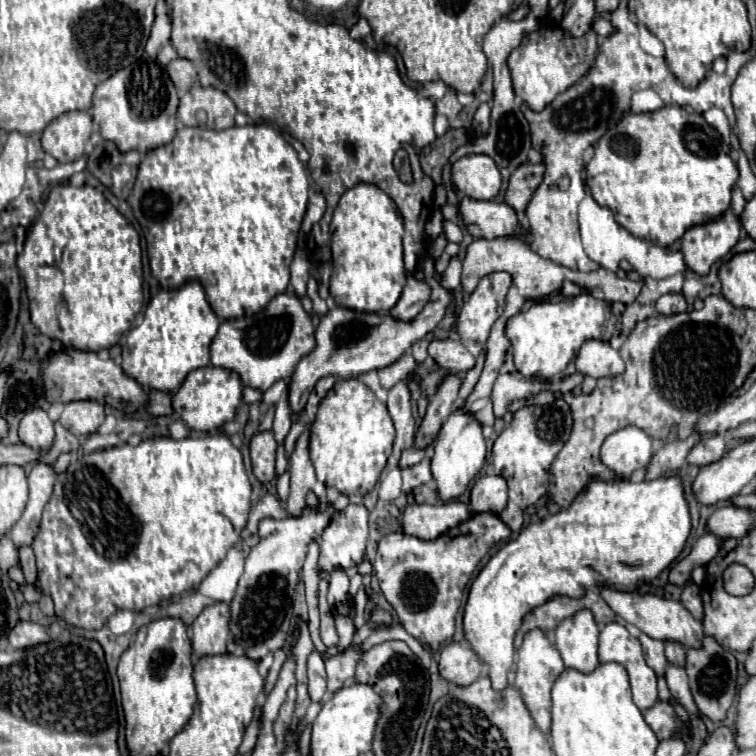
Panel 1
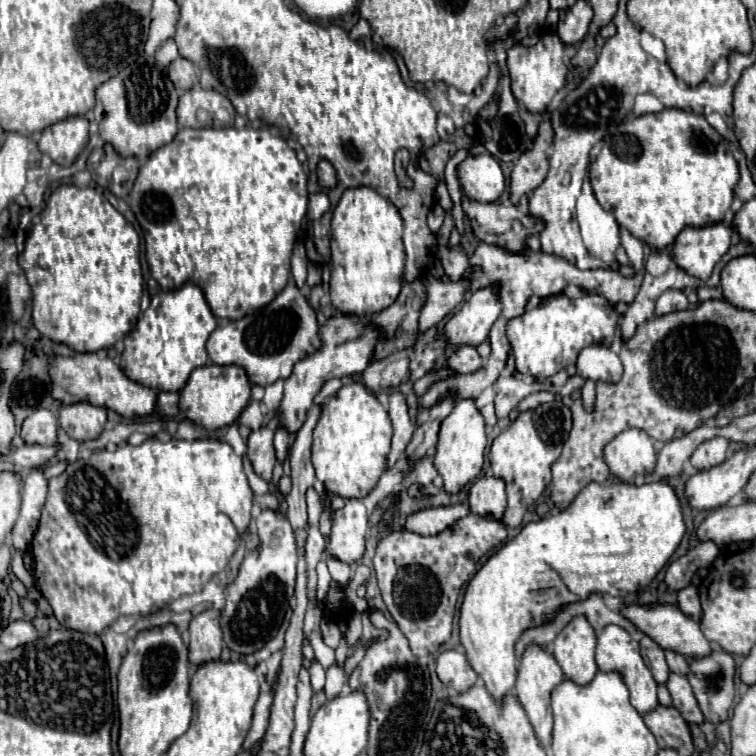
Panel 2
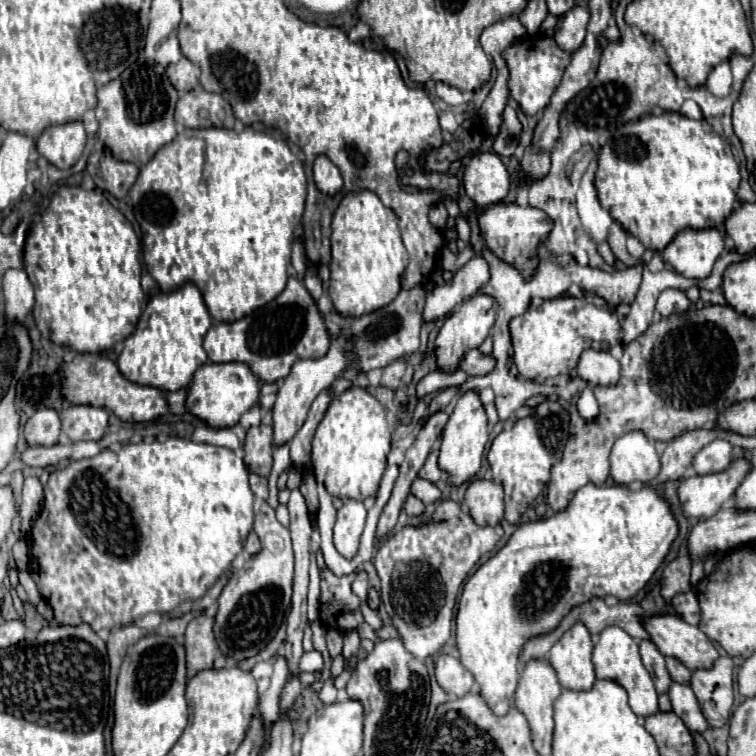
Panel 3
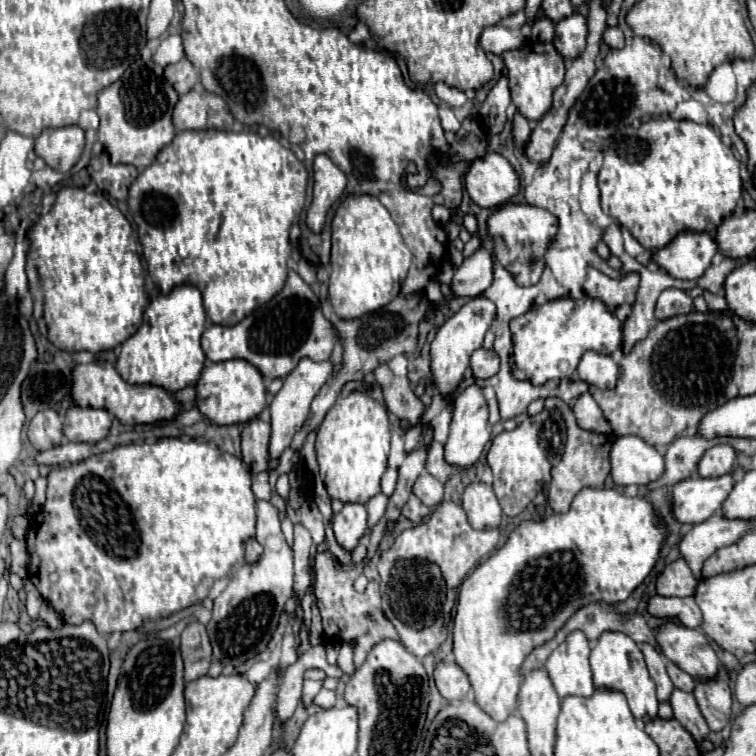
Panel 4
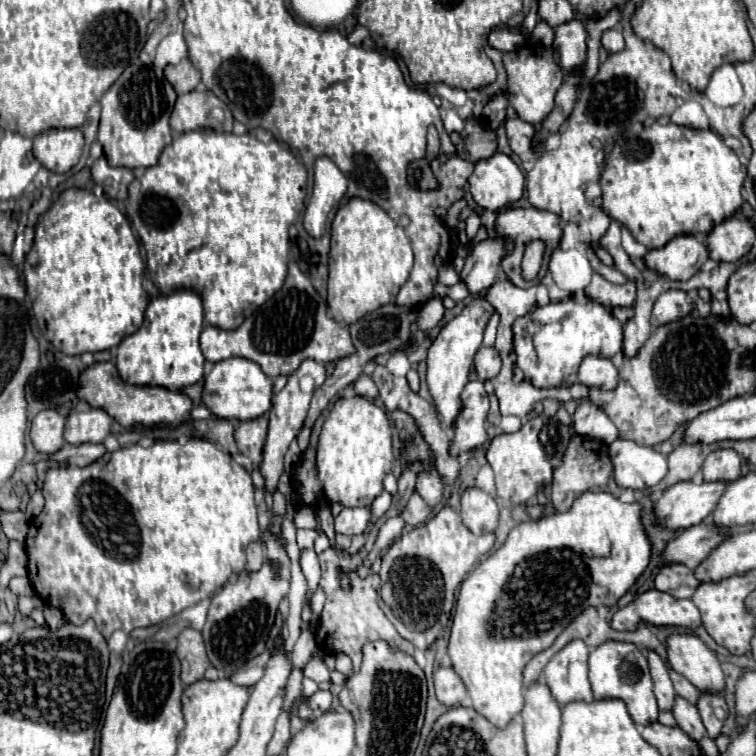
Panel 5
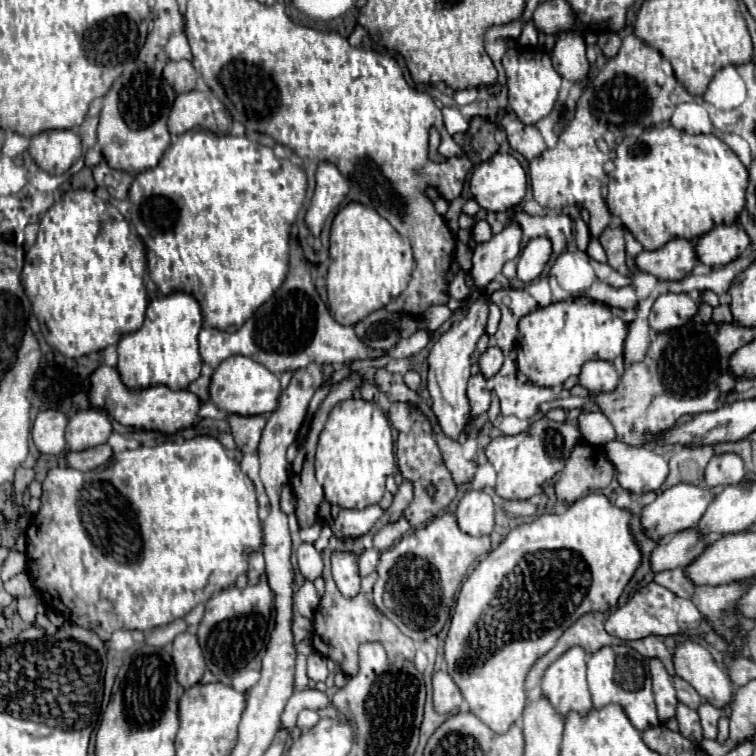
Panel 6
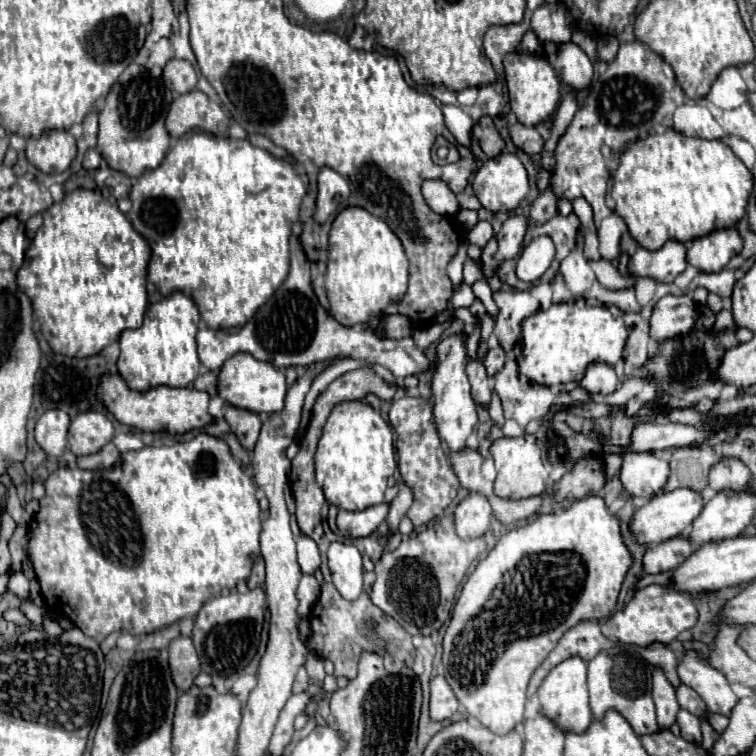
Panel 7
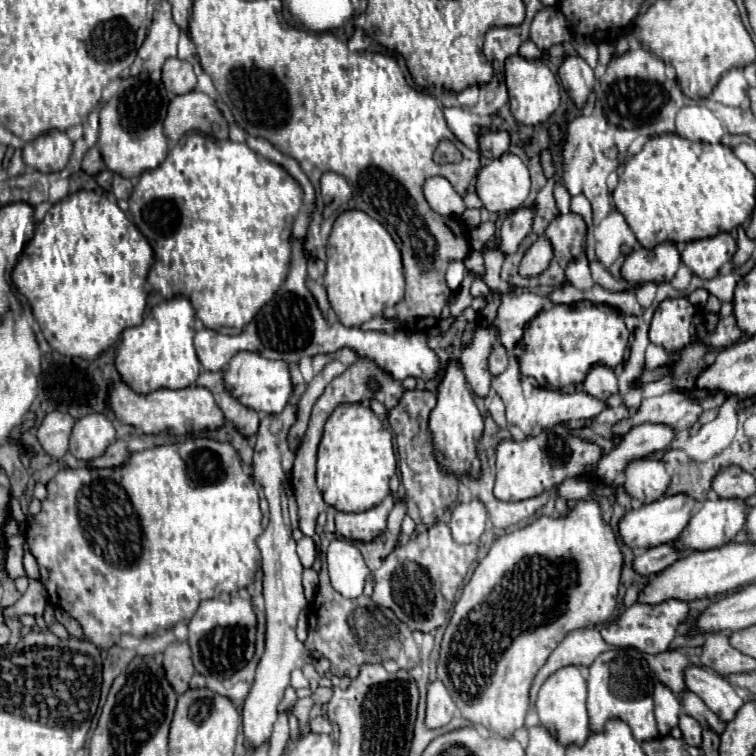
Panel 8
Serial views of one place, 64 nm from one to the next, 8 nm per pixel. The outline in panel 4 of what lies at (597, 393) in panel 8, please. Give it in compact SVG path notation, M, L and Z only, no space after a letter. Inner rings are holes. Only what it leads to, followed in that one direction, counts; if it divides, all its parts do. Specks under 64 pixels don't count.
M586 352L578 364L578 376L590 386L614 388L618 380L618 364L606 354Z

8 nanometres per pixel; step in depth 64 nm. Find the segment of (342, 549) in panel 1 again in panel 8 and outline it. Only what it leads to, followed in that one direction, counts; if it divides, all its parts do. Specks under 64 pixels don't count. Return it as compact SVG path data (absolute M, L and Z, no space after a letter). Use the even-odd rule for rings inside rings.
M388 494L382 504L358 512L336 512L336 532L346 540L358 540L358 542L372 542L376 536L380 536L386 528L386 518L394 506L394 496Z

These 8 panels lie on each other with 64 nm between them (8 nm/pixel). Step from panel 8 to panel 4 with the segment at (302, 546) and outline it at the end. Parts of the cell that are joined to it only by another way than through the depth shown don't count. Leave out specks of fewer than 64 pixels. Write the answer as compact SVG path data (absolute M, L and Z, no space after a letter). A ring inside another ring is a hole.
M310 584L310 586L308 586L308 592L306 592L306 596L304 596L304 600L302 600L302 610L304 610L304 624L306 626L306 630L309 635L310 635L310 627L312 621L311 606L314 600L315 600L314 586Z

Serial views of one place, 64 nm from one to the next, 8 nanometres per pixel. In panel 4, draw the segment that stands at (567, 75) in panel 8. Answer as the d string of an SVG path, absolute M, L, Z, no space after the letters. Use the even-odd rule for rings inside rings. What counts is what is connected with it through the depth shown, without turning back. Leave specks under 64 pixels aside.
M572 14L570 18L564 18L556 24L556 36L554 36L554 46L564 56L566 62L576 60L580 52L584 52L588 36L588 26L586 18L582 14Z

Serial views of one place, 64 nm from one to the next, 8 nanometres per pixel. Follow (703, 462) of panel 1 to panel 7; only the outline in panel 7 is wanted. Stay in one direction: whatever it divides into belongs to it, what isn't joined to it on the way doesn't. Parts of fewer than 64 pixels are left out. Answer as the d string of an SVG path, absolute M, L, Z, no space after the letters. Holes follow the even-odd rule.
M736 458L720 460L718 464L712 466L708 476L708 486L714 488L716 492L722 492L728 488L740 492L740 488L750 488L750 482L752 482L750 470Z

